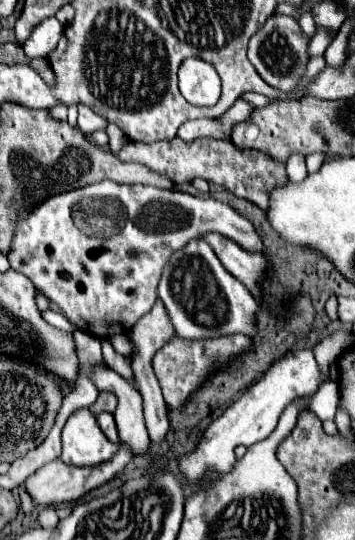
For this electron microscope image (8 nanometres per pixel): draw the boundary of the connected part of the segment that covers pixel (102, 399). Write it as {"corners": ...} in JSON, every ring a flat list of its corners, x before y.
{"corners":[[102,391,100,393,100,397,98,397,98,401,90,407,90,411,94,413,94,415,100,415,100,413,114,413,114,409,116,409,116,397,114,397,114,393,108,393,108,391]]}

